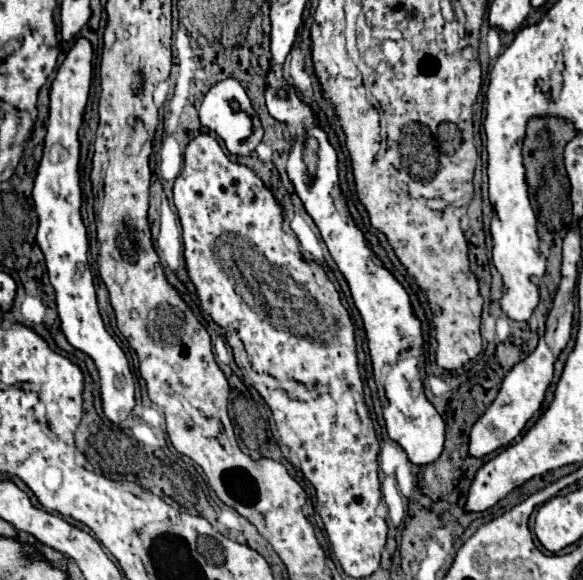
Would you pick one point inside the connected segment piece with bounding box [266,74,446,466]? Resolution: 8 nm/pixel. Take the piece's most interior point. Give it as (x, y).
(394, 332)

